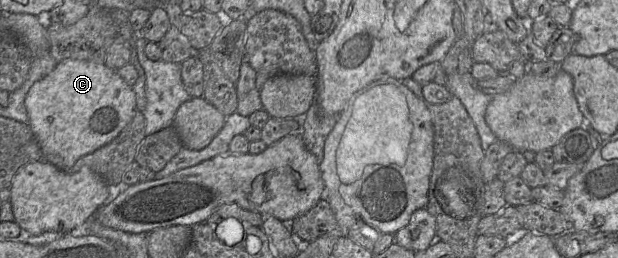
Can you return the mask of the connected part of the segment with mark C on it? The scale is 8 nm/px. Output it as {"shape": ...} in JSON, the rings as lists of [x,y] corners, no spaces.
{"shape":[[[67,59],[33,84],[26,94],[28,124],[35,135],[43,159],[69,171],[76,161],[108,144],[132,120],[136,97],[117,70],[104,63]]]}

